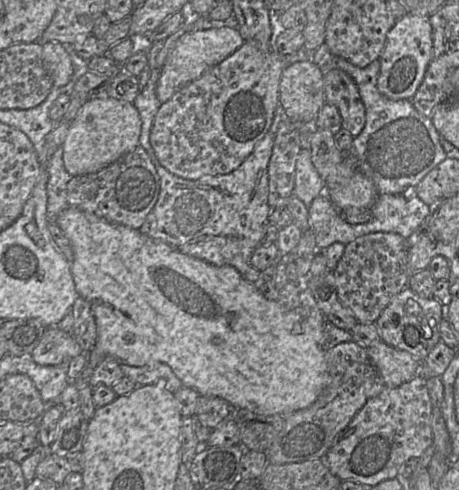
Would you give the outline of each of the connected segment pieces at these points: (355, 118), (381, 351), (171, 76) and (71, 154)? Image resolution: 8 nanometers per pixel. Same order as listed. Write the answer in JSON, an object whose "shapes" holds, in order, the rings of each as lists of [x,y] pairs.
{"shapes":[[[[332,69],[324,74],[326,103],[336,106],[342,119],[342,129],[358,136],[366,122],[366,109],[355,81],[345,71]]],[[[382,340],[366,350],[385,386],[389,388],[397,388],[413,379],[421,366],[421,362],[410,353],[394,348]]],[[[228,26],[194,30],[186,33],[170,52],[161,69],[157,87],[159,101],[162,104],[167,102],[178,90],[201,77],[209,68],[222,62],[241,47],[244,42],[245,40],[238,29]]],[[[108,96],[88,99],[70,122],[63,148],[63,163],[73,177],[95,173],[132,152],[139,145],[142,121],[133,103]]]]}

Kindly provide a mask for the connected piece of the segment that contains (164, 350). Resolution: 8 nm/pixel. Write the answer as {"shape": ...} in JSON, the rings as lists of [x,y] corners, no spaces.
{"shape":[[[75,207],[65,208],[57,217],[57,226],[71,242],[73,260],[70,263],[71,273],[75,283],[75,289],[79,296],[90,303],[97,327],[97,340],[89,352],[83,352],[71,333],[64,332],[53,326],[48,327],[41,340],[31,353],[32,359],[39,365],[58,365],[64,361],[71,361],[74,357],[88,354],[88,361],[84,369],[72,382],[80,390],[89,385],[89,381],[96,366],[106,357],[117,360],[120,364],[141,367],[150,363],[165,363],[171,367],[174,374],[181,380],[183,386],[198,392],[200,396],[220,397],[227,400],[233,408],[244,408],[260,415],[280,414],[285,416],[293,411],[309,407],[328,383],[328,368],[325,360],[327,348],[327,320],[322,311],[303,315],[296,309],[287,310],[277,300],[268,300],[249,283],[244,276],[233,266],[216,266],[201,259],[189,256],[178,251],[167,243],[155,240],[140,230],[132,229],[124,225],[114,224],[91,213],[79,210]]]}

